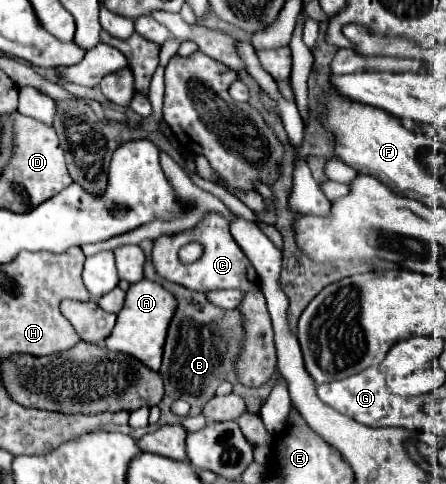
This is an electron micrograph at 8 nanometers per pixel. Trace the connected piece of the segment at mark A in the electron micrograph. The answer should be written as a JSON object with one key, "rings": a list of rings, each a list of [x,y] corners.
{"rings":[[[140,280],[128,288],[114,330],[102,344],[112,352],[130,354],[142,364],[146,364],[148,368],[158,370],[162,360],[162,348],[164,348],[164,332],[168,330],[168,318],[172,318],[174,308],[176,308],[176,298],[168,290],[164,290],[158,282]]]}

